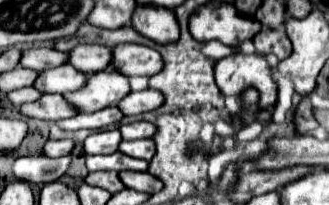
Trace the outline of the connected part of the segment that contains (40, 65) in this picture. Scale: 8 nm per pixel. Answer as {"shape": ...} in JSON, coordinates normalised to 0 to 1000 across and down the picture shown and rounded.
{"shape":[[[100,229],[100,239],[70,249],[58,317],[106,337],[106,346],[131,346],[149,327],[191,317],[198,298],[204,298],[204,259],[185,259],[185,249],[167,249],[149,229]]]}

